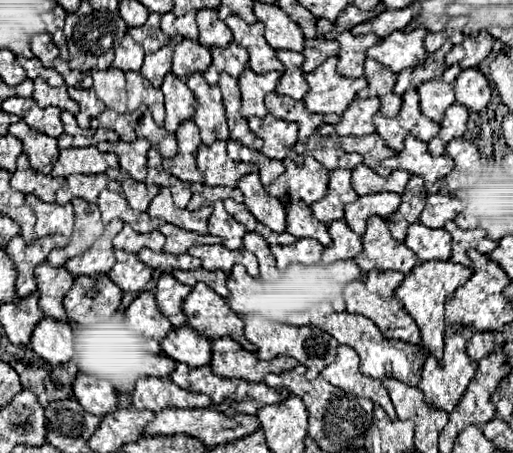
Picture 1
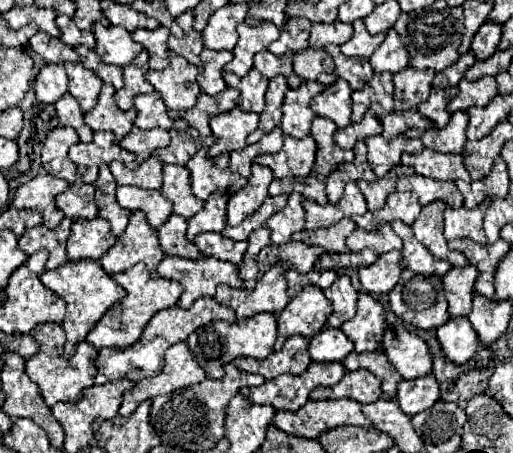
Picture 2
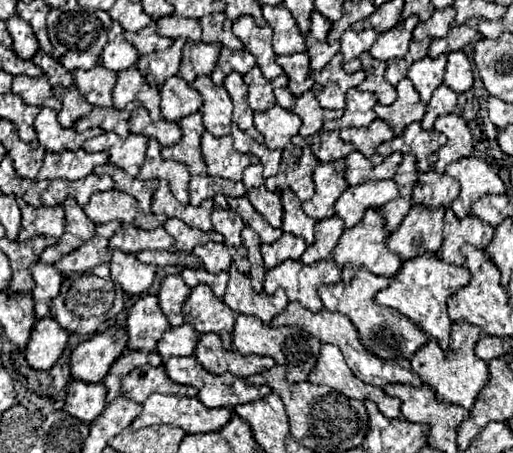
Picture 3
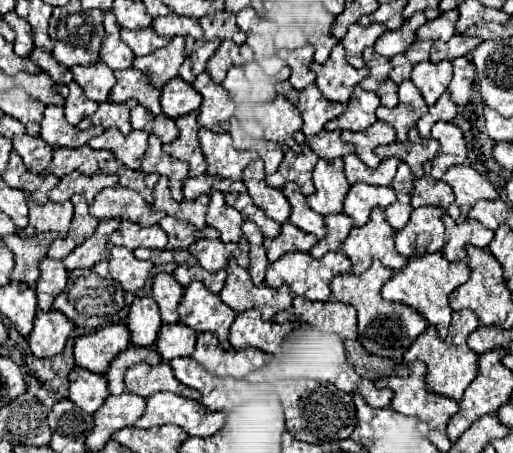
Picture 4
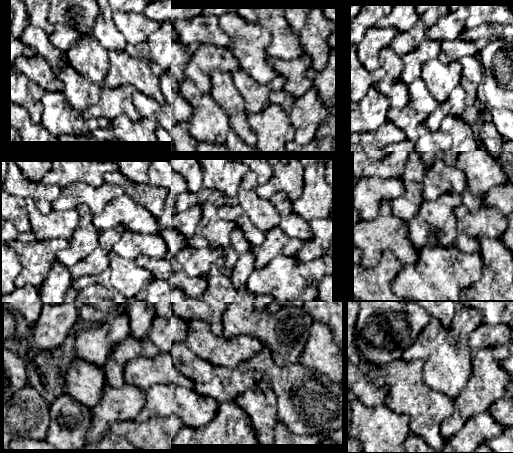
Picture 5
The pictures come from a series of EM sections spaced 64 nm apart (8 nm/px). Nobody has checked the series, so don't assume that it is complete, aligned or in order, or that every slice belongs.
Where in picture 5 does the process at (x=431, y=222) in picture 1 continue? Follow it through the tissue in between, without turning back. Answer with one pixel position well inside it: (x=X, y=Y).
(x=439, y=179)

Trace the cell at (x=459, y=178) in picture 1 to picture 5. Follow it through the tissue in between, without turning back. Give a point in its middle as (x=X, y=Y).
(x=464, y=141)

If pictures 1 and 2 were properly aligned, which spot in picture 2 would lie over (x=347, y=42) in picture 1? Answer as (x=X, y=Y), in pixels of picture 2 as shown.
(x=162, y=36)

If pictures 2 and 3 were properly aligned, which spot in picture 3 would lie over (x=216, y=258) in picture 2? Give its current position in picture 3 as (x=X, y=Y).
(x=287, y=263)

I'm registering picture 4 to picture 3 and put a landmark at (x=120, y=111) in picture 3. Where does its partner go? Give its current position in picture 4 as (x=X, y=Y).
(x=122, y=111)

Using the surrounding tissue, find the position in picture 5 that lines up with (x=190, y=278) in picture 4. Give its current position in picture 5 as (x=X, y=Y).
(x=174, y=285)

